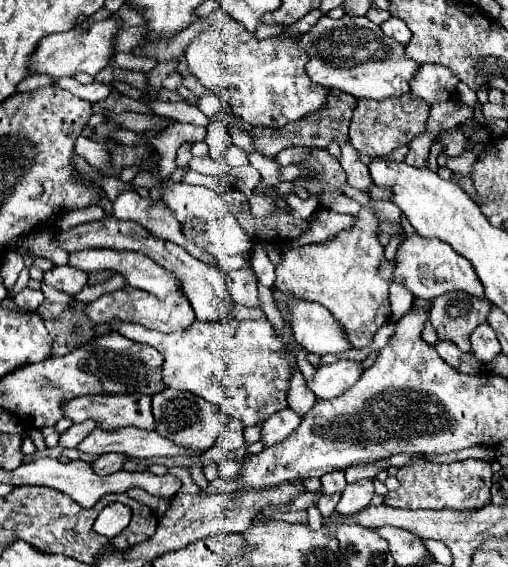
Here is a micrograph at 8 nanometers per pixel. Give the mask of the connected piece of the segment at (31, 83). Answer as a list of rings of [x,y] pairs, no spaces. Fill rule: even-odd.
[[[31,75],[31,77],[27,77],[25,81],[21,81],[19,83],[19,87],[17,87],[17,93],[23,93],[23,91],[33,91],[33,89],[37,89],[37,87],[45,87],[45,85],[53,85],[55,81],[51,81],[51,77],[47,77],[47,75]]]

